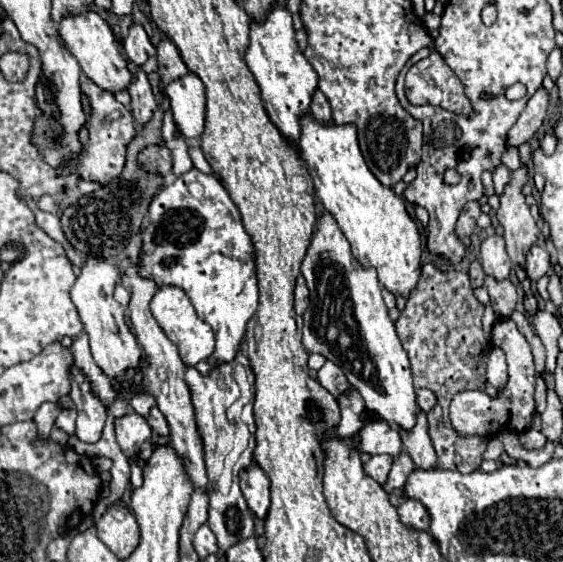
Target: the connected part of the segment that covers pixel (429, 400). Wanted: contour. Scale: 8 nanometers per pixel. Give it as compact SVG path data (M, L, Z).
M428 388L416 390L416 396L418 396L418 406L420 406L424 412L430 412L430 410L434 408L434 394L432 394Z

